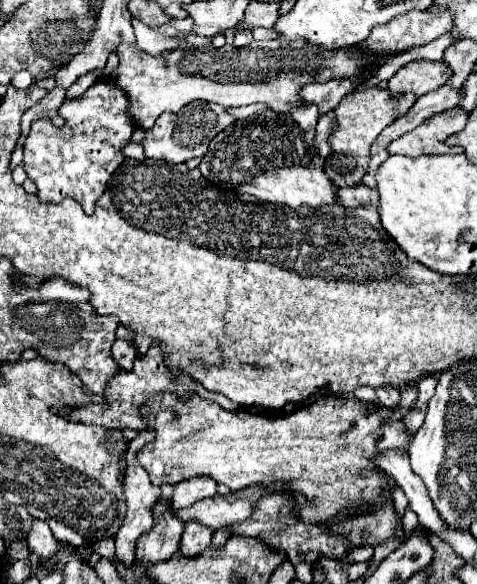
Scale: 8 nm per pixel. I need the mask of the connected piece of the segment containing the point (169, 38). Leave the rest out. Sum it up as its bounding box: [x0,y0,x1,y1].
[132,18,212,54]

